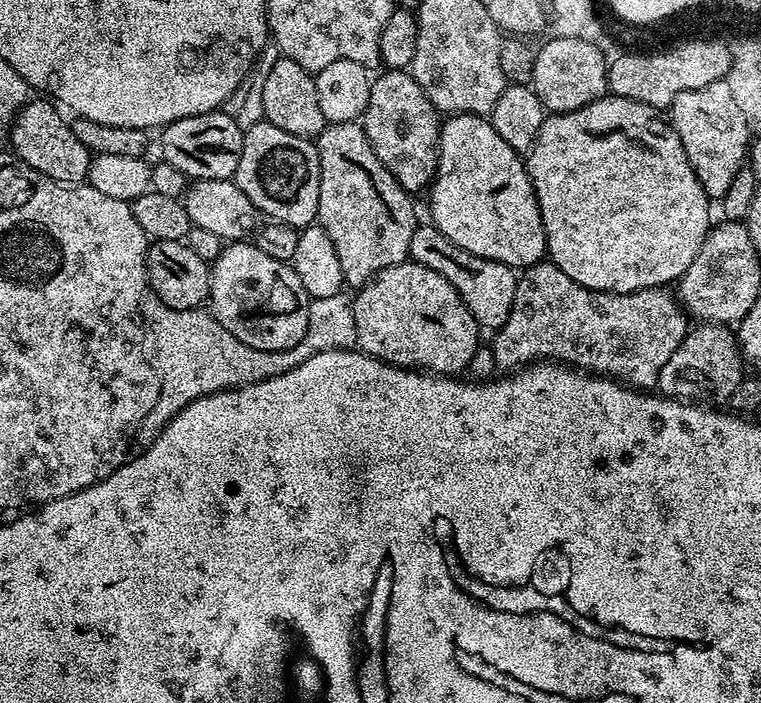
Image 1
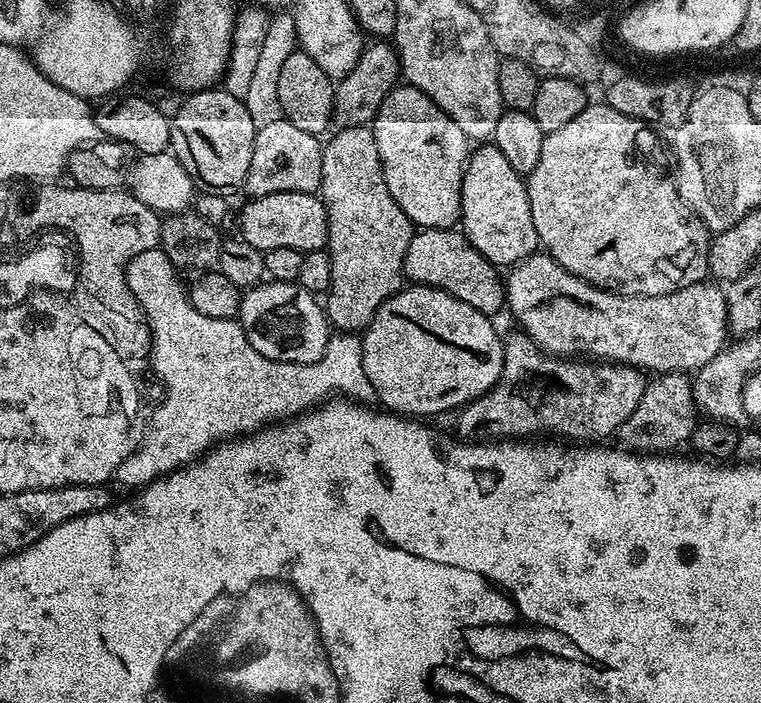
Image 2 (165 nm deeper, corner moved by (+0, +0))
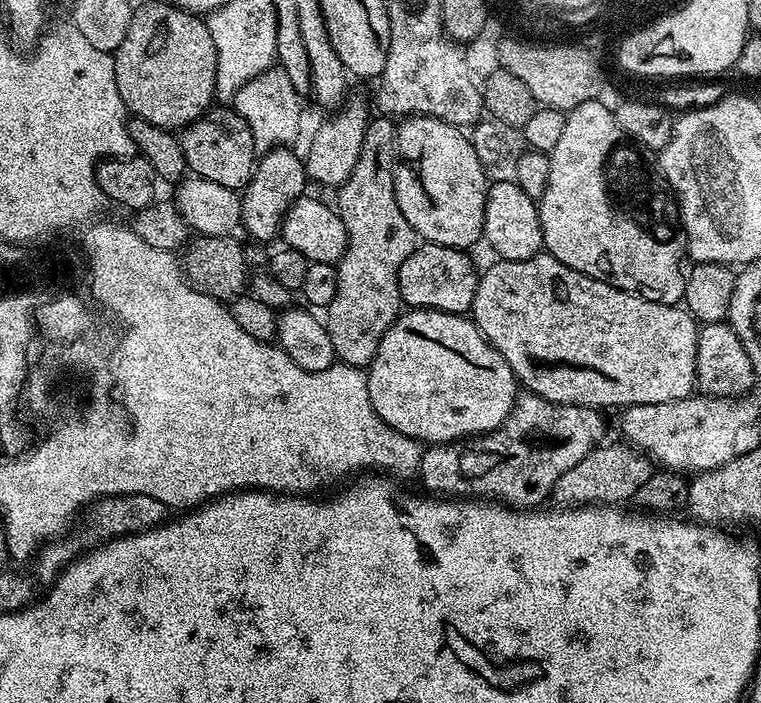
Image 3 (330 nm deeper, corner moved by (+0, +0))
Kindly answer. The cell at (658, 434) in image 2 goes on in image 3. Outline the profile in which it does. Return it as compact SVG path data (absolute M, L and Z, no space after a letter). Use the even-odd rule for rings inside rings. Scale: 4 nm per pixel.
M627 443L612 444L609 448L593 448L578 466L570 466L551 490L550 496L560 506L616 506L620 500L631 501L636 491L652 477L654 464L641 449Z

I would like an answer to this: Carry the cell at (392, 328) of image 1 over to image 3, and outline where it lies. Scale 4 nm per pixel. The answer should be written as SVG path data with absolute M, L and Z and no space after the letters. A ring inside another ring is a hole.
M414 308L401 311L395 322L386 330L384 337L380 339L378 354L374 354L374 358L366 371L368 374L370 402L374 406L378 418L382 418L382 422L386 422L386 426L398 430L398 434L412 436L424 446L450 444L473 436L483 436L485 432L493 432L495 428L502 426L502 422L510 414L518 395L518 381L516 375L510 370L506 358L502 358L502 354L498 354L495 346L477 330L474 321L459 312L439 312L433 308Z

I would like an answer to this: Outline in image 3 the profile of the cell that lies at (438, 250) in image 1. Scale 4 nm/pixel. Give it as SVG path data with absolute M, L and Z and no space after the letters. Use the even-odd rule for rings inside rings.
M421 243L402 262L402 270L398 270L398 290L400 299L409 309L433 308L439 312L467 313L474 302L478 268L472 265L467 251L442 246L441 244Z

